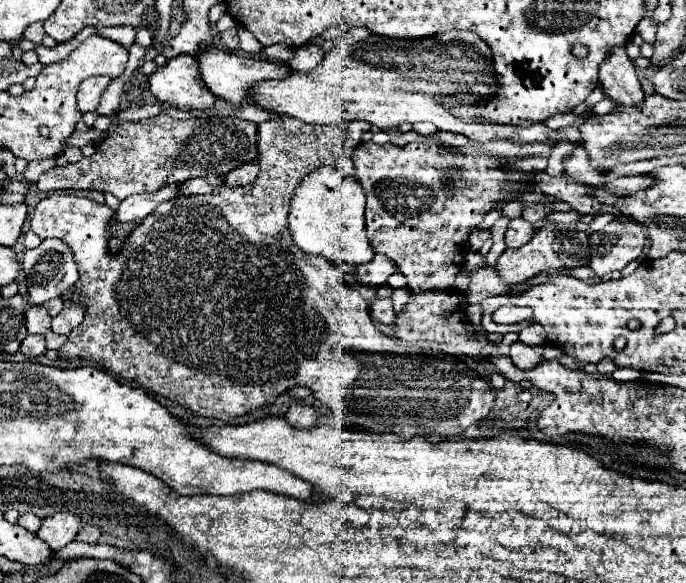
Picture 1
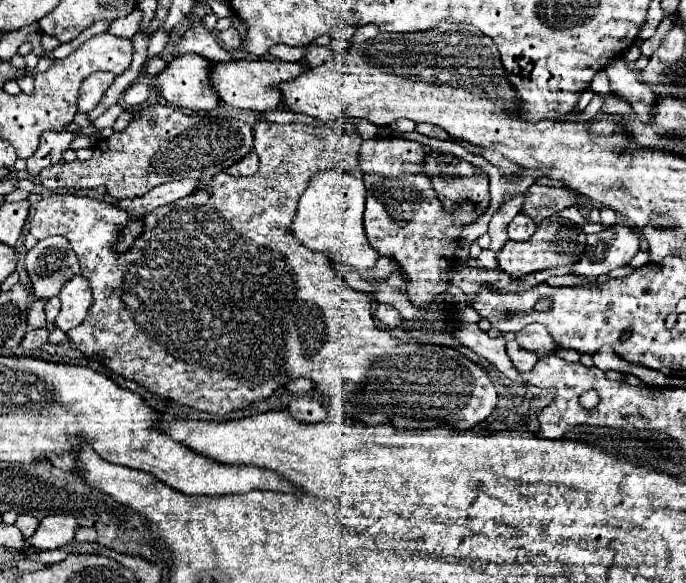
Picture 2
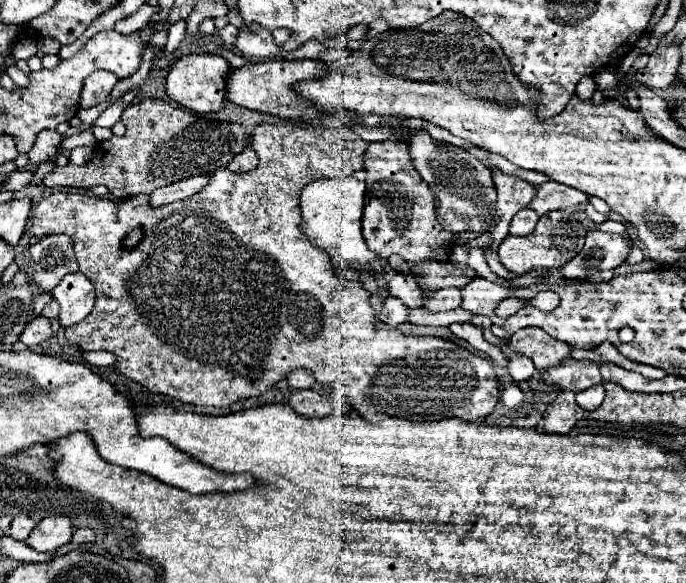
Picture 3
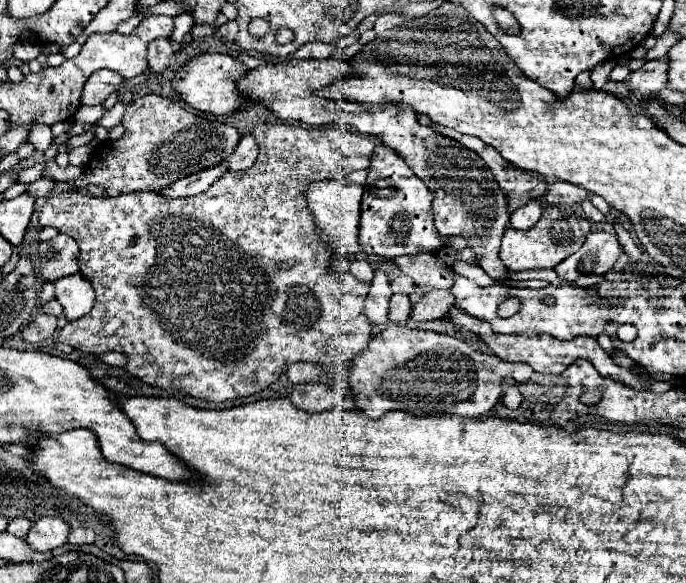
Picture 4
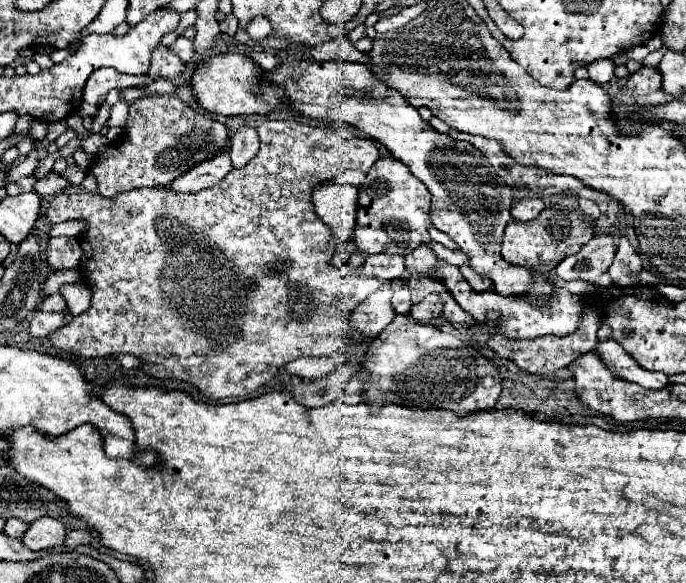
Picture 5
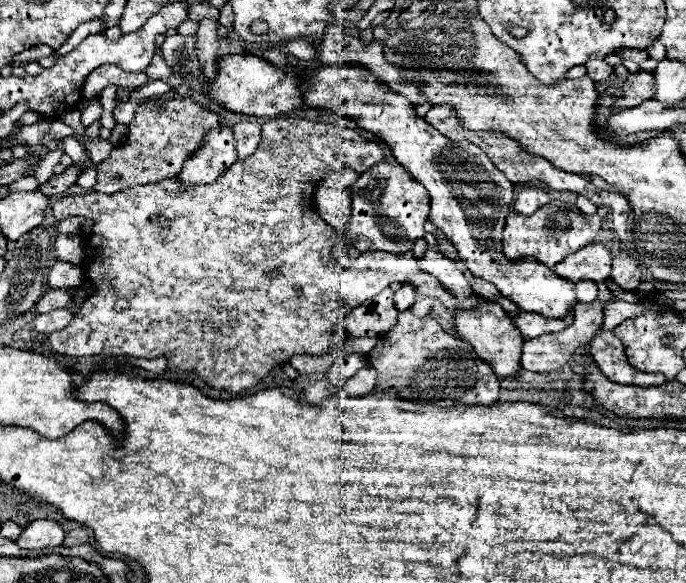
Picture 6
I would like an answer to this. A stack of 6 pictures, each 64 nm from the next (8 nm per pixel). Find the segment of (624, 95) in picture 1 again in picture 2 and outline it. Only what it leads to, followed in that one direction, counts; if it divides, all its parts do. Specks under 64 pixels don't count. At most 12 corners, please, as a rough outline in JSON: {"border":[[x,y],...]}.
{"border":[[618,58],[606,66],[610,92],[642,120],[652,114],[650,88]]}

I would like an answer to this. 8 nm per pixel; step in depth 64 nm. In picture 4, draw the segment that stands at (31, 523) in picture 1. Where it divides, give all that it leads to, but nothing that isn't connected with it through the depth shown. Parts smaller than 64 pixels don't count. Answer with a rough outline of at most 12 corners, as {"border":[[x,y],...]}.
{"border":[[18,516],[10,520],[8,530],[16,538],[26,538],[32,522]]}

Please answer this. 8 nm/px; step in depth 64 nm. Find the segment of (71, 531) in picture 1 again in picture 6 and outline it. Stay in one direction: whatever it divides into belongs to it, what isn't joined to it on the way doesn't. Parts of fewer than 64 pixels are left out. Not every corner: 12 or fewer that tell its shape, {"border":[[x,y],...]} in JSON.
{"border":[[50,518],[28,524],[16,542],[26,550],[60,546],[62,526]]}

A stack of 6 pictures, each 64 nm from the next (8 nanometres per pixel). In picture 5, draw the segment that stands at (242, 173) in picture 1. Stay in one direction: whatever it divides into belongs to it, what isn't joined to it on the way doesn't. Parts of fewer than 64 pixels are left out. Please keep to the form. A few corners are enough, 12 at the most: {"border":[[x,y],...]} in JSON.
{"border":[[240,128],[232,136],[230,158],[244,168],[258,152],[256,128]]}

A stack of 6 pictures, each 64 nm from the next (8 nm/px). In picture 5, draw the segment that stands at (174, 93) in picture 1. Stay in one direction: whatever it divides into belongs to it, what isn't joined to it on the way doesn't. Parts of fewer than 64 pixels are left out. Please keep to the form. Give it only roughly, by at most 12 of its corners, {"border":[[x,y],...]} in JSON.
{"border":[[242,54],[204,58],[190,86],[212,114],[270,114],[276,88]]}

